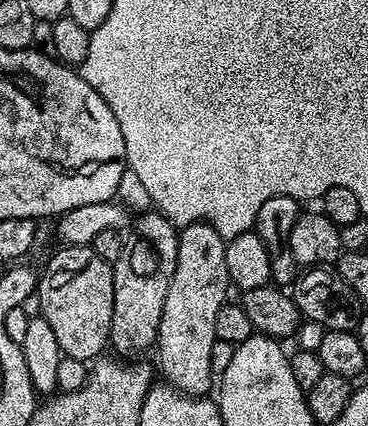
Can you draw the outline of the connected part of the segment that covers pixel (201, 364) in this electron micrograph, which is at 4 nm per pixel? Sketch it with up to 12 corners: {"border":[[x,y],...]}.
{"border":[[207,223],[179,231],[155,341],[162,378],[213,387],[217,309],[232,286],[227,243]]}

